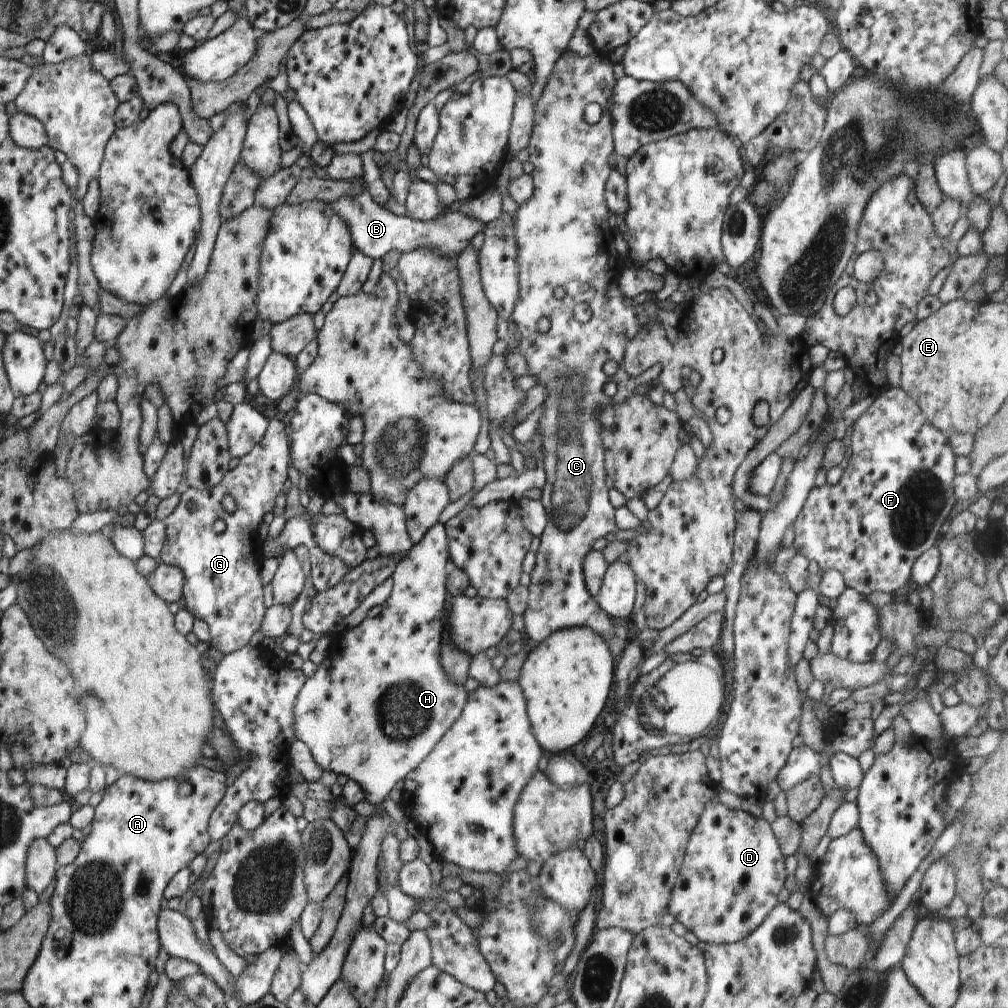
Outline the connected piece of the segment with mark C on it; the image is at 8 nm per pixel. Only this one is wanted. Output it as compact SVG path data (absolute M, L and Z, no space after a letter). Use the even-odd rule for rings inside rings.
M567 49L554 66L540 98L536 100L534 110L534 127L529 139L529 162L534 165L534 193L528 202L520 204L516 212L511 214L514 226L514 238L518 246L517 262L519 270L519 296L512 312L510 323L519 338L518 352L526 358L528 374L536 376L538 386L546 388L547 398L543 403L544 412L538 419L538 434L542 436L542 464L546 474L546 485L541 490L540 502L544 506L551 524L546 526L542 534L540 548L536 552L536 566L530 574L528 591L528 608L523 613L523 633L532 644L546 640L552 632L564 628L586 626L598 636L607 640L613 637L615 626L613 619L597 604L588 593L583 563L586 554L599 538L605 538L610 532L616 532L615 509L609 499L609 490L605 484L606 450L602 441L601 413L613 406L620 406L640 385L648 385L660 377L663 367L658 363L639 376L629 376L622 366L626 346L646 330L648 322L658 322L660 326L678 327L681 308L666 311L653 301L633 304L632 298L624 297L619 288L619 279L623 272L623 264L618 261L621 256L616 250L614 224L617 222L606 206L606 182L610 172L615 169L613 162L614 140L612 135L612 118L610 118L610 101L614 94L616 78L614 63L609 56L597 51L581 56ZM590 103L598 103L602 107L602 117L596 124L588 124L584 119L585 108ZM565 289L564 298L557 299L554 290ZM586 303L592 311L590 320L585 323L574 319L574 307ZM546 317L551 321L548 332L538 330L538 321ZM606 361L617 361L618 370L612 376L604 374ZM614 382L618 392L612 398L604 395L604 385Z

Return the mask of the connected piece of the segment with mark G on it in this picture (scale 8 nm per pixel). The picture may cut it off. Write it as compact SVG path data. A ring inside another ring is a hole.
M275 417L274 419L269 420L268 428L262 441L258 442L258 445L254 446L254 449L250 450L249 454L246 454L242 459L240 459L236 468L229 470L228 474L222 478L222 482L220 482L218 486L210 490L196 490L196 488L191 487L183 488L179 492L181 500L179 501L178 507L174 512L172 512L172 514L170 514L170 516L168 516L168 518L166 518L166 520L162 522L164 526L166 526L166 542L161 552L161 557L164 561L163 564L176 566L184 574L185 578L181 606L185 607L186 610L194 616L194 619L204 620L204 622L208 624L210 638L212 638L212 642L210 642L211 648L216 648L216 650L218 650L223 656L235 652L236 650L240 650L240 648L249 644L254 633L260 630L260 626L262 626L262 618L264 618L264 612L267 611L267 608L264 605L264 587L260 577L262 565L265 560L265 555L263 554L264 541L260 538L259 528L262 522L269 519L275 506L276 498L283 494L284 483L288 479L288 468L292 466L292 458L290 457L290 454L291 439L287 422L282 417ZM226 495L231 496L234 499L234 502L236 502L236 510L234 510L232 514L228 514L224 508L222 508L222 499ZM218 519L223 520L226 524L226 528L222 533L216 533L213 530L213 525Z

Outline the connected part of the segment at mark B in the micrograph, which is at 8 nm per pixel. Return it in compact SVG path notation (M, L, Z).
M367 190L356 196L340 198L329 205L334 214L340 216L350 230L354 249L372 260L382 259L392 250L398 250L402 254L418 248L432 248L434 254L438 252L440 256L456 258L470 244L476 234L484 230L484 226L478 220L468 218L459 211L442 213L436 220L424 222L412 220L407 216L396 216L386 207L374 202L372 194Z

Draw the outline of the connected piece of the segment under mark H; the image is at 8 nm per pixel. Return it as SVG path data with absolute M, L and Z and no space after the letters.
M436 522L425 538L421 542L414 544L414 547L408 552L408 555L396 566L396 570L392 572L392 580L394 580L393 591L390 597L382 606L380 606L380 614L375 618L366 617L355 628L349 628L340 635L333 635L328 656L322 660L314 675L310 678L304 678L302 690L299 691L298 698L296 698L293 718L295 739L304 742L314 761L322 771L330 770L336 775L348 776L349 779L354 780L366 794L365 799L371 805L378 805L383 802L390 794L390 791L401 780L404 780L428 754L432 753L434 746L446 735L446 732L454 726L454 722L458 721L460 714L467 702L468 692L464 686L456 686L454 682L450 682L450 678L446 676L446 672L442 670L441 662L441 641L444 626L442 624L442 610L446 603L446 564L450 559L448 550L448 538L445 532L445 526Z

